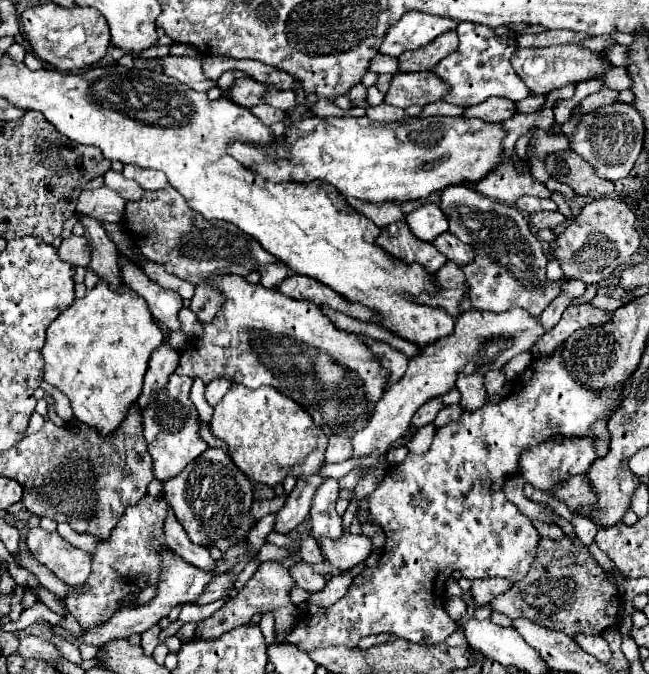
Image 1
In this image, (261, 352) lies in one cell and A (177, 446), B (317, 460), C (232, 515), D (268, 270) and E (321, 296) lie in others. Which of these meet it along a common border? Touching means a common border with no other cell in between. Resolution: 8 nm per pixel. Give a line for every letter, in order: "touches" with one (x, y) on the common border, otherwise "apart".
A: touches (183, 375)
B: touches (288, 398)
C: apart
D: touches (266, 287)
E: touches (297, 299)

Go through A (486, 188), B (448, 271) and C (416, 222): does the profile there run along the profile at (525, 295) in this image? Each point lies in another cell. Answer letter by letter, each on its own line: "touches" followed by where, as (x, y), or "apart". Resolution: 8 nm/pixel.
A: touches (491, 197)
B: touches (465, 279)
C: touches (445, 216)

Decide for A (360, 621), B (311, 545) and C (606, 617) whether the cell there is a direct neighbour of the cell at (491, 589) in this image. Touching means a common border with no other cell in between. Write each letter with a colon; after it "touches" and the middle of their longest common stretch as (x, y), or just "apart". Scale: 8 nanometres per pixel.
A: touches (494, 577)
B: apart
C: touches (501, 593)

